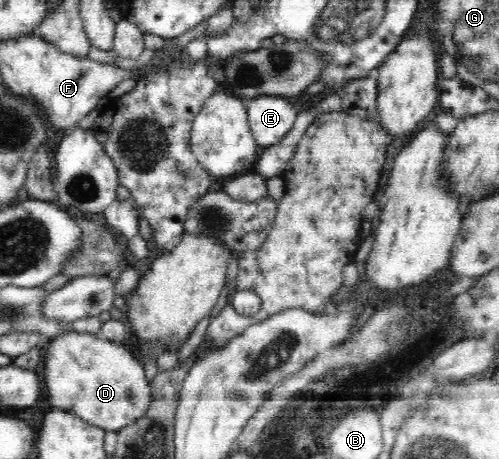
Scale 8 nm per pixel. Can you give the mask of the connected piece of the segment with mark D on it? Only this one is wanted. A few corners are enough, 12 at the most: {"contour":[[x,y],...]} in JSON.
{"contour":[[71,330],[43,361],[51,404],[106,432],[144,416],[142,362]]}

